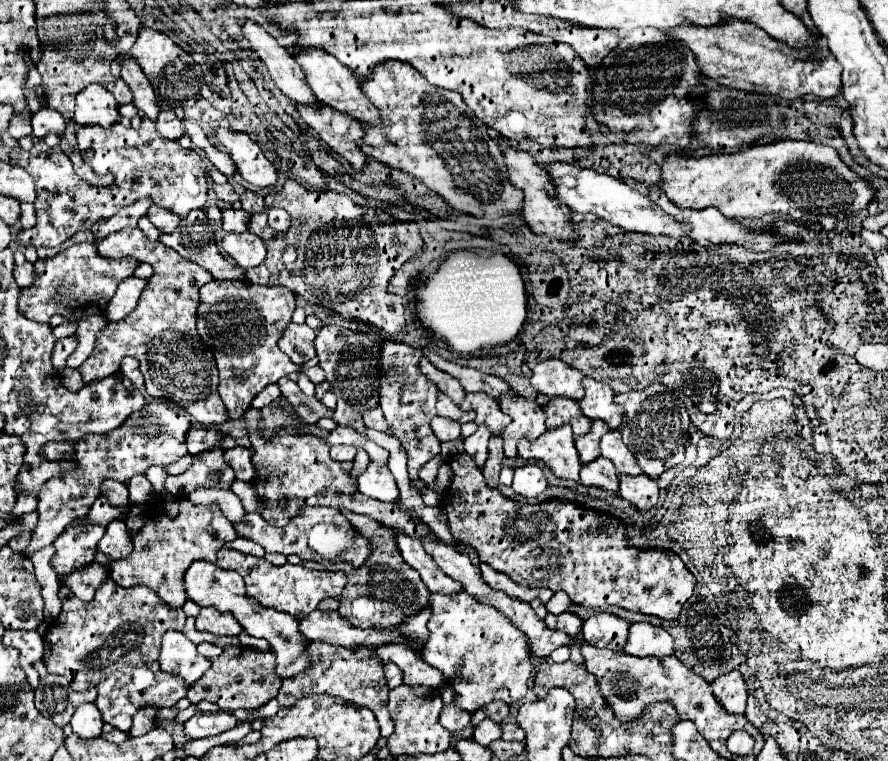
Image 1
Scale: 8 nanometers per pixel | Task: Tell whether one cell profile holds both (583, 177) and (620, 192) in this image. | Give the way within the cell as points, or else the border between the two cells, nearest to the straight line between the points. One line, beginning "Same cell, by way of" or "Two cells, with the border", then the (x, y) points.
Same cell, by way of (602, 192)

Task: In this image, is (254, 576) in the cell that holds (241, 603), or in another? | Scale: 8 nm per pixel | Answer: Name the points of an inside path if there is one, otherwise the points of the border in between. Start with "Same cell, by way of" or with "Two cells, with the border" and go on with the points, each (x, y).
Two cells, with the border (215, 563), (219, 568), (238, 572), (246, 584), (247, 594), (252, 599), (258, 600), (264, 607), (296, 617)

